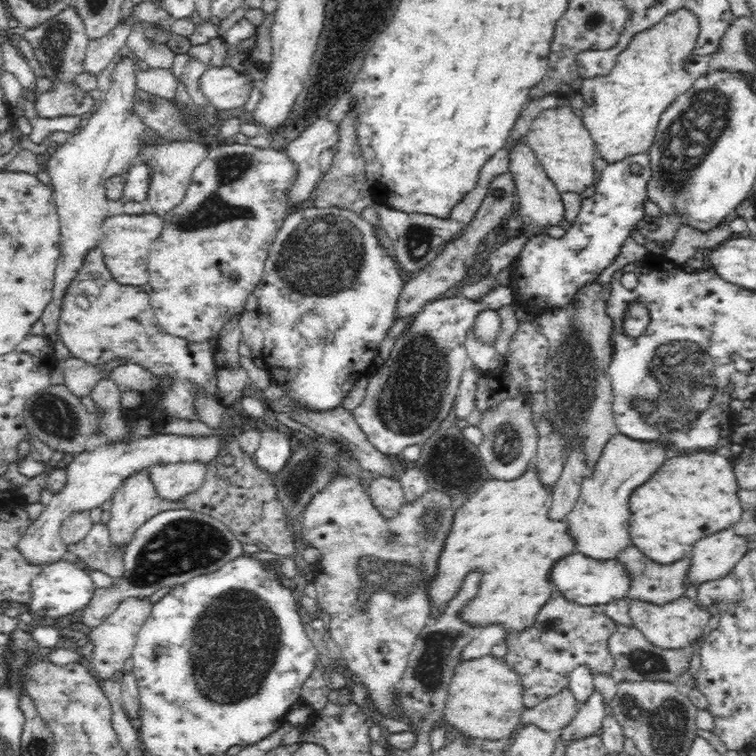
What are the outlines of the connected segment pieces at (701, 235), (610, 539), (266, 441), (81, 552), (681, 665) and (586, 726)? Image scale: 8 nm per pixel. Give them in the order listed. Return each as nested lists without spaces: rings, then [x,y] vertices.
[[[682,225],[670,244],[665,246],[663,256],[680,266],[692,258],[697,249],[707,252],[721,244],[722,242],[718,242],[718,228],[700,232],[691,226]]]
[[[620,433],[614,434],[606,442],[598,462],[592,468],[592,474],[582,481],[572,512],[565,516],[576,553],[584,554],[594,561],[606,561],[617,559],[618,553],[630,547],[628,498],[634,488],[650,480],[650,476],[671,453],[665,442],[640,442]]]
[[[283,428],[267,429],[261,432],[259,446],[252,459],[261,469],[276,474],[282,470],[293,449],[293,440],[288,431]]]
[[[104,523],[94,525],[86,538],[76,544],[67,546],[67,550],[84,562],[84,571],[100,571],[112,578],[124,574],[123,557],[125,550],[115,548],[107,526]]]
[[[617,623],[614,634],[608,638],[608,651],[614,657],[614,669],[611,671],[614,682],[622,683],[637,681],[656,681],[675,682],[681,675],[684,675],[690,666],[690,660],[693,653],[700,649],[701,644],[707,637],[707,632],[693,643],[685,646],[683,649],[666,649],[660,648],[648,641],[644,633],[633,625],[626,623]]]
[[[594,689],[590,698],[575,712],[573,719],[556,735],[564,740],[566,746],[572,740],[582,740],[602,726],[602,720],[609,711],[608,702],[605,702],[602,695]]]

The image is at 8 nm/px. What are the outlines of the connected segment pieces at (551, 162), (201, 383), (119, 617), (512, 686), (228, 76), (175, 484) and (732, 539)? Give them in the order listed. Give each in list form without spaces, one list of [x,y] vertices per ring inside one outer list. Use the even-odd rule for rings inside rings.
[[[570,105],[543,110],[532,120],[523,140],[534,151],[534,155],[560,194],[574,192],[585,195],[593,189],[598,179],[594,170],[597,150],[584,122],[574,114]]]
[[[96,247],[84,256],[82,268],[62,298],[57,329],[60,340],[76,358],[100,366],[114,358],[124,357],[128,362],[148,369],[160,381],[160,384],[152,386],[154,394],[160,394],[154,396],[154,400],[162,398],[160,402],[164,402],[141,403],[150,414],[160,414],[152,420],[175,416],[200,422],[195,411],[197,394],[204,391],[212,399],[217,398],[216,377],[219,367],[214,365],[212,359],[217,344],[213,340],[190,343],[186,338],[174,337],[174,334],[167,334],[154,318],[149,294],[141,287],[121,285],[105,265],[103,252]],[[166,374],[171,378],[169,389],[162,387]],[[162,389],[166,389],[166,392],[162,392]]]
[[[148,597],[146,599],[128,598],[118,606],[114,614],[106,617],[102,624],[86,631],[93,644],[87,666],[96,678],[99,680],[110,679],[114,673],[122,671],[124,662],[133,653],[138,631],[142,628],[144,622],[146,622],[146,619],[150,617],[152,606],[154,605],[148,600]]]
[[[486,655],[462,661],[448,687],[442,718],[469,738],[508,738],[519,728],[521,714],[526,709],[521,682],[502,657]]]
[[[209,67],[199,81],[201,94],[209,102],[208,112],[240,108],[249,100],[257,83],[231,67]]]
[[[198,460],[156,463],[148,468],[148,473],[158,497],[179,501],[204,484],[207,467]]]
[[[733,527],[698,540],[689,554],[690,570],[685,582],[698,586],[708,580],[723,578],[751,548],[751,539],[736,535]]]

